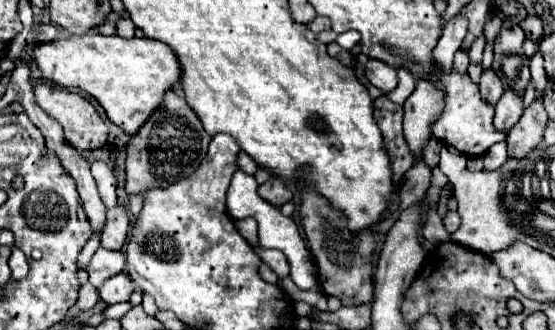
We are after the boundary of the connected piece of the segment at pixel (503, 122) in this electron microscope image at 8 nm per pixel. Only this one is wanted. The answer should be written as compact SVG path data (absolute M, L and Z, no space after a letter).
M505 91L503 97L499 99L499 103L495 105L495 129L499 131L509 131L519 117L523 115L523 99L515 97L515 93Z

